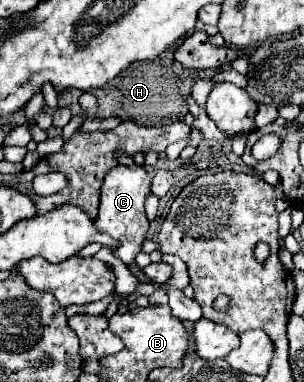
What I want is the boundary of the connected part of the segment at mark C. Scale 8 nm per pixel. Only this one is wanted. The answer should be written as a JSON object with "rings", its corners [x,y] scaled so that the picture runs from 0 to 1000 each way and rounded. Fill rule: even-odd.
{"rings":[[[382,432],[375,442],[355,448],[355,458],[342,463],[336,479],[336,516],[329,516],[329,558],[316,568],[316,594],[342,610],[355,610],[368,626],[395,631],[395,647],[375,652],[375,668],[395,673],[414,694],[428,694],[441,683],[441,673],[454,668],[467,631],[480,626],[480,605],[487,605],[487,573],[480,573],[480,552],[474,552],[474,526],[493,510],[493,484],[500,469],[487,458],[487,448],[467,432]]]}

